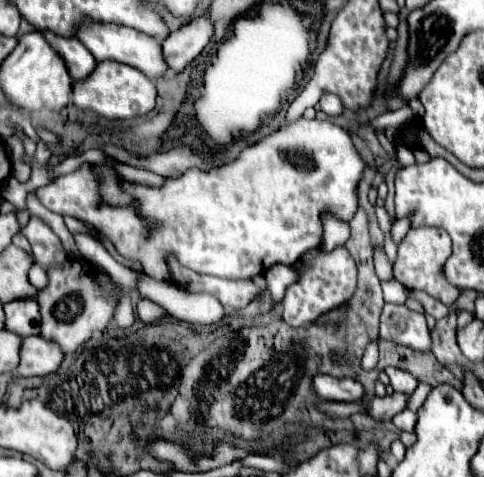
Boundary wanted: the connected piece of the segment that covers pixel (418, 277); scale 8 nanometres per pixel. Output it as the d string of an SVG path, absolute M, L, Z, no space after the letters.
M430 226L410 228L408 234L404 236L402 244L398 246L398 258L396 258L396 264L394 264L394 278L400 284L404 284L408 290L422 290L422 292L434 296L436 300L440 300L442 304L448 306L458 298L458 288L448 284L440 274L442 264L446 262L450 252L452 252L450 236L448 236L446 230L430 228Z

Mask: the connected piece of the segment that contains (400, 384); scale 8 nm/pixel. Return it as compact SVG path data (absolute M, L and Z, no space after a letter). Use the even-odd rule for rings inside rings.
M390 366L390 368L386 368L386 374L390 378L390 384L392 384L394 392L406 392L410 396L416 390L416 386L418 386L414 376L404 372L404 370L400 370L400 368L392 368Z

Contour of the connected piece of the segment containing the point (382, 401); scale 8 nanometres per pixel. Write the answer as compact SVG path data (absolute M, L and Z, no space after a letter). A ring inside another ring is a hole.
M392 394L392 396L384 396L384 398L374 398L370 400L368 406L368 414L376 420L376 422L384 422L384 420L392 420L398 412L402 412L406 408L406 394Z

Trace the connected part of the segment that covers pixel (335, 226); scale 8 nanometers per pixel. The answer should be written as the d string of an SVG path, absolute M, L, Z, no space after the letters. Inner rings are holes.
M326 214L322 222L324 222L324 246L328 250L336 248L348 240L348 236L350 236L348 222L338 220L338 216L330 216L330 214Z

